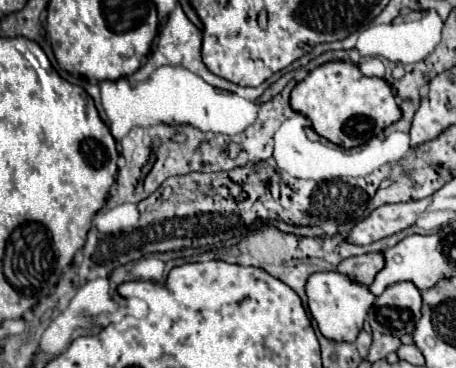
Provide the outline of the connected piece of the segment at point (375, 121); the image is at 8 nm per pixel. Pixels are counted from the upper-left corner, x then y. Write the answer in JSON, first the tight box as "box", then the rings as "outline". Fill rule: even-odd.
{"box":[290,61,402,149],"outline":[[[328,61],[310,71],[310,75],[292,89],[290,105],[312,121],[318,135],[346,149],[364,145],[402,117],[390,83],[380,77],[362,75],[358,65],[350,61]]]}

